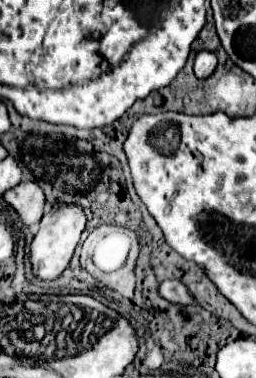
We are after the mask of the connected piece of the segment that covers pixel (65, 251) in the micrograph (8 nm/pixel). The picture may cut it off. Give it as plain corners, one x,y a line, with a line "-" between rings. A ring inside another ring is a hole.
62,204
58,208
50,210
48,214
44,214
40,228
30,244
30,270
36,278
54,280
68,268
72,252
84,230
84,224
86,224
86,216
78,204

